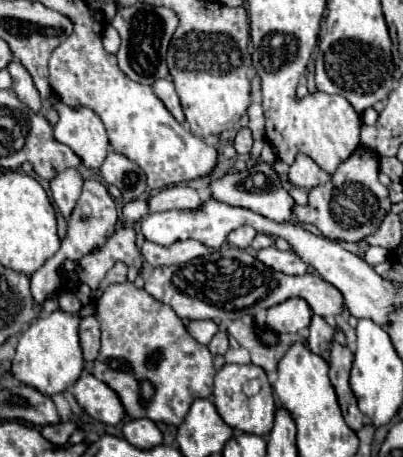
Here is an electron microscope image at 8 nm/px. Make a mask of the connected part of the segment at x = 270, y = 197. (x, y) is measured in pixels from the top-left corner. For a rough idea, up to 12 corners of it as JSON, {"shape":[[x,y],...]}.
{"shape":[[273,165],[225,173],[211,197],[293,221],[293,197]]}

